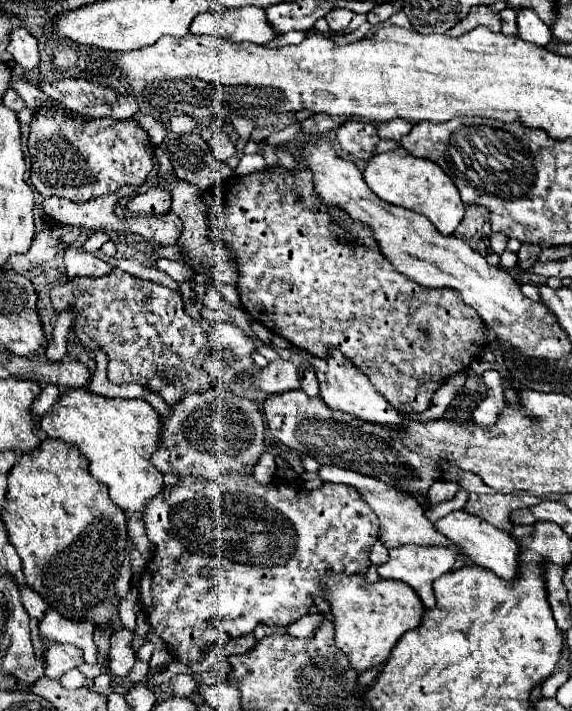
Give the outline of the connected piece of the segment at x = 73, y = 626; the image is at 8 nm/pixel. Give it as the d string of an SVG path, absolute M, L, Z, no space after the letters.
M48 609L44 619L40 621L40 633L42 637L58 643L74 643L84 651L86 663L98 663L96 645L92 641L94 625L86 625L86 621L70 621L56 613L56 609Z

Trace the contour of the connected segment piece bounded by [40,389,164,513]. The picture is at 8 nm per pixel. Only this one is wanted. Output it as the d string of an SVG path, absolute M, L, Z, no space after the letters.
M70 389L64 391L58 403L40 419L40 427L48 437L62 439L66 443L78 445L82 455L90 459L90 473L108 485L110 499L124 511L142 513L148 499L158 495L164 487L164 475L158 473L150 463L150 453L158 449L160 443L160 415L142 399L110 399L96 395L88 389Z

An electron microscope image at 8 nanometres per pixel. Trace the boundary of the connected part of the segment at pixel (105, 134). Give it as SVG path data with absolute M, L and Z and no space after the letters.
M40 107L34 113L28 153L32 161L32 187L42 197L56 195L74 203L116 193L126 183L140 187L154 167L154 147L146 131L134 119L76 121L50 107Z

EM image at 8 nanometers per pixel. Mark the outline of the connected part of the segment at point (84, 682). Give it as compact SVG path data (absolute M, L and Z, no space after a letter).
M72 669L70 673L64 673L58 679L66 689L78 689L78 687L92 687L92 679L82 675L78 669Z

